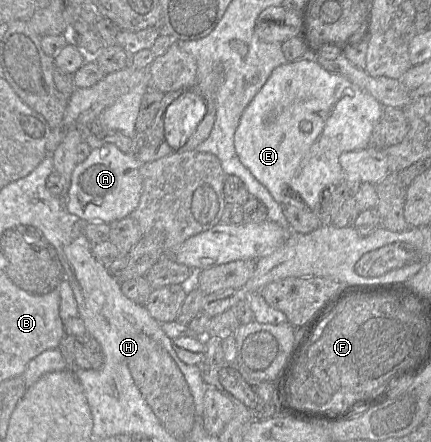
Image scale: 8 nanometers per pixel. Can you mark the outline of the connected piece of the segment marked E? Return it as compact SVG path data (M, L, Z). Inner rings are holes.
M303 57L276 67L266 83L247 105L234 134L234 146L241 163L270 192L279 204L304 202L318 212L322 191L345 182L339 158L344 152L370 146L372 131L384 107L373 96L346 78L332 74L316 61Z

